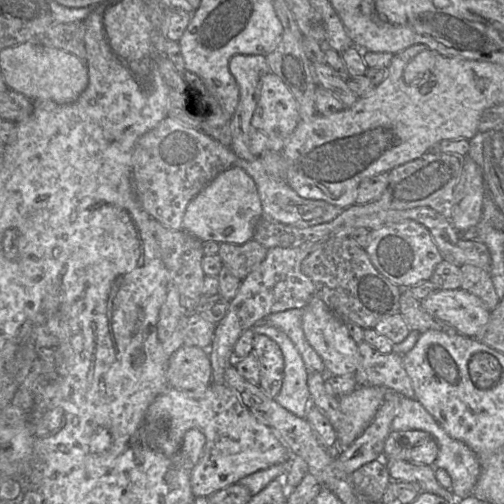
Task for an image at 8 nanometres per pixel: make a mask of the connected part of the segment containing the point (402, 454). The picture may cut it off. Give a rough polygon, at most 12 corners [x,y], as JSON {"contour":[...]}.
{"contour":[[422,430],[391,431],[383,460],[434,464],[439,448]]}

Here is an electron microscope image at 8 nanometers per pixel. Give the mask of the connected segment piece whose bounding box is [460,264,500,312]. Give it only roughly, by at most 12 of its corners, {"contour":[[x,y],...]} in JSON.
{"contour":[[460,266],[461,289],[478,297],[489,312],[500,298],[490,274]]}

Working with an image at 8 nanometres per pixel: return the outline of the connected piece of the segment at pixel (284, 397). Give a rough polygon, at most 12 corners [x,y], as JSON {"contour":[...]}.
{"contour":[[259,321],[253,333],[276,342],[284,357],[274,398],[305,418],[311,408],[310,371],[289,337]]}

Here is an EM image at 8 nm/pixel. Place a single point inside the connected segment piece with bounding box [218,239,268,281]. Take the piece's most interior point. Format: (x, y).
(242, 259)

